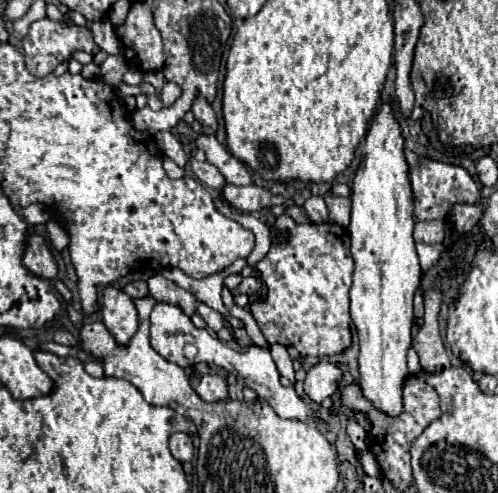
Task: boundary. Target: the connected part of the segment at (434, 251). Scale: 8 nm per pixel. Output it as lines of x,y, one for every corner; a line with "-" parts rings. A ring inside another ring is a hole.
418,242
416,244
416,252
418,252
418,258
420,258
420,266
422,266
422,272
428,272
442,256
446,248
442,244
422,244

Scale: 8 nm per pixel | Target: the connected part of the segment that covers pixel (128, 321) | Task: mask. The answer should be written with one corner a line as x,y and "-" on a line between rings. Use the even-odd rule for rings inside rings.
106,286
102,290
100,300
102,310
102,322
110,330
110,334
116,338
118,344
128,344
128,340
138,330
138,312
134,306
134,300
122,292
116,286

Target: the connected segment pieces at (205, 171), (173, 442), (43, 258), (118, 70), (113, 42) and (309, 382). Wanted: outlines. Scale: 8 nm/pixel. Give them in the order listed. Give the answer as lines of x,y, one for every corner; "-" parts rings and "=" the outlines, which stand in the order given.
190,160
190,172
202,184
206,184
208,188
212,188
212,190
216,190
216,192
222,194
224,186
226,186
226,180
224,180
224,176
220,176
220,172
218,172
216,166
212,166
212,164
198,164
196,160
=
176,432
170,436
170,452
178,462
190,462
194,458
192,438
188,434
=
30,236
28,238
28,248
24,252
24,266
42,278
54,278
58,272
58,266
52,258
52,250
48,248
48,244
44,242
42,236
=
108,56
100,66
100,80
108,84
120,84
126,70
128,62
124,60
124,56
=
110,20
94,22
92,34
94,34
94,42
98,44
100,50
104,50
108,54
122,54
122,46
116,38
116,32
114,32
114,26
110,24
=
320,360
316,362
306,376
306,394
314,402
322,402
324,398
332,396
338,390
338,384
342,380
342,370
336,362

